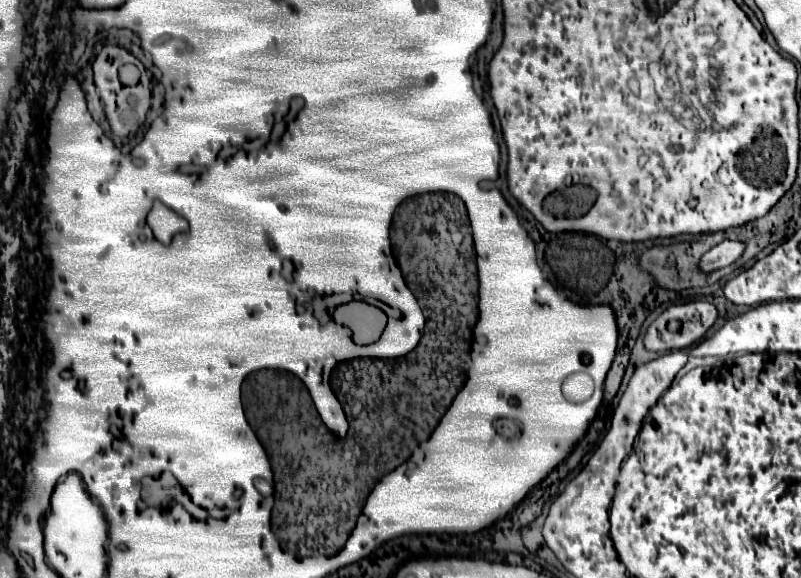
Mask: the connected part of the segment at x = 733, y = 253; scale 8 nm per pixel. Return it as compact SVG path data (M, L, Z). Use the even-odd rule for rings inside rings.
M722 241L716 247L712 247L700 261L702 271L714 271L714 269L722 269L726 265L732 265L738 257L742 257L746 245L744 241Z

